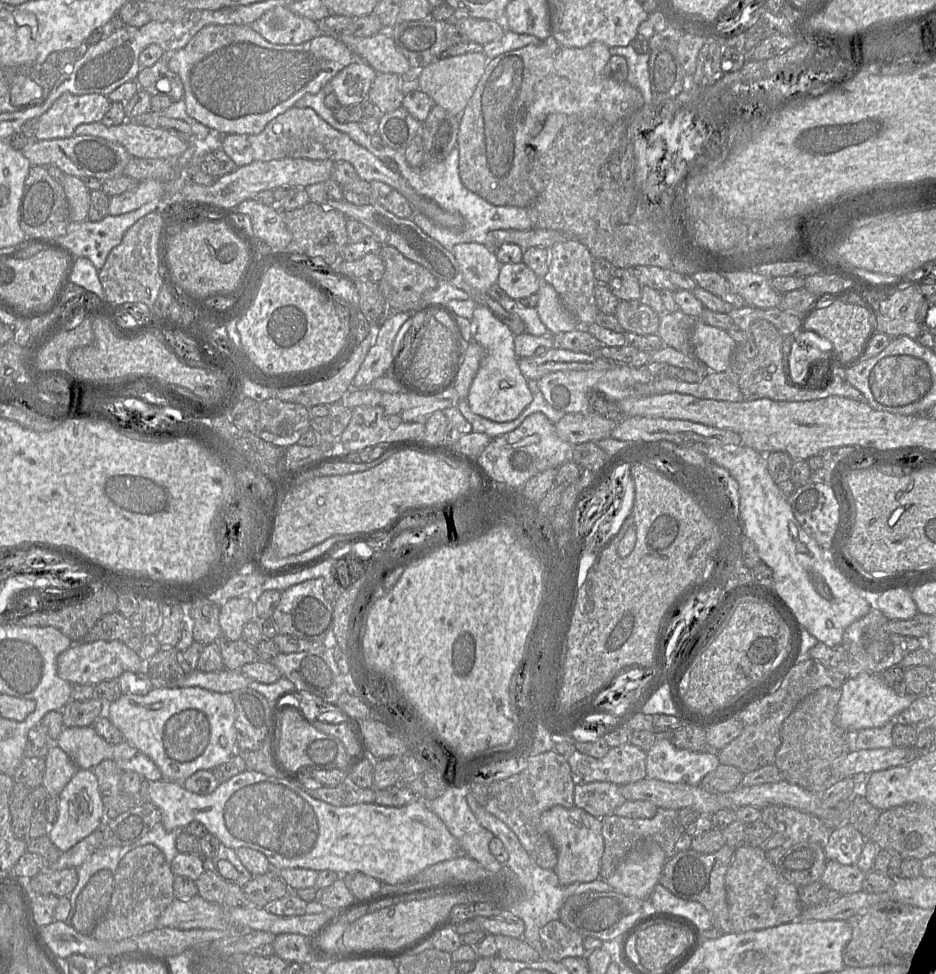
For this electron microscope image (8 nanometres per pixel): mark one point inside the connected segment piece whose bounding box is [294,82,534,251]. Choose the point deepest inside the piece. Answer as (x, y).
(441, 183)

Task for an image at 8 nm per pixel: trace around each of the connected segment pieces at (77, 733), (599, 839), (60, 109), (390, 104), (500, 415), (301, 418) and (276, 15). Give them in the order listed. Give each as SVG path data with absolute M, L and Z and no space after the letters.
M94 726L64 728L57 745L79 769L93 769L104 760L113 760L113 745L105 741Z
M555 805L542 813L541 825L556 848L557 863L554 872L562 886L592 882L600 877L601 859L604 854L601 818L576 806L565 808Z
M64 93L38 118L36 139L72 137L80 124L101 122L111 103L103 94Z
M377 73L368 92L368 99L382 114L401 107L404 96L400 88L400 77L392 73Z
M477 305L471 318L472 340L482 346L485 356L467 394L470 410L497 423L514 420L532 401L528 380L522 375L514 351L514 334L485 306Z
M270 397L259 403L259 419L255 435L281 448L296 444L300 436L310 429L308 408L301 404L286 402Z
M287 6L265 12L250 26L268 42L279 45L302 44L320 34L319 23L294 14Z

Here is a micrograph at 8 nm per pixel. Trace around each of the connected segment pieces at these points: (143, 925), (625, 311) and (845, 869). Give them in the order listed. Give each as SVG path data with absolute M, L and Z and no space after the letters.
M153 844L136 847L120 860L113 876L113 893L108 909L92 930L91 936L101 941L118 941L155 929L159 917L175 899L175 875L163 852Z
M640 300L619 301L614 315L624 332L638 335L658 332L660 316Z
M827 860L820 881L828 888L841 895L862 891L866 873L856 865L843 865L836 861Z

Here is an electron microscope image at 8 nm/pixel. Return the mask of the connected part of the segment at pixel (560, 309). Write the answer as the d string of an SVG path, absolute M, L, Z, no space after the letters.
M543 280L538 289L538 302L535 308L550 335L580 328L564 307L555 289Z

